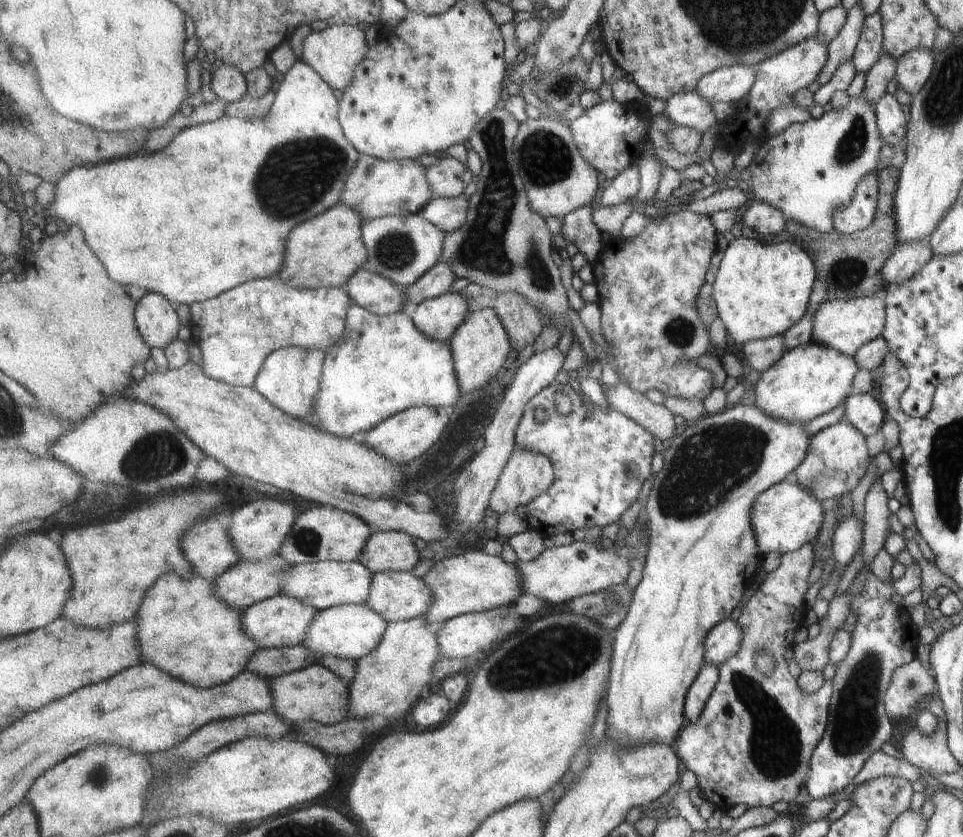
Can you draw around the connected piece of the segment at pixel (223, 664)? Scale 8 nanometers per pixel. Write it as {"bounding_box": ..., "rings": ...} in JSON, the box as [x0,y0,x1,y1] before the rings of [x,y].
{"bounding_box":[134,573,260,689],"rings":[[[166,573],[150,589],[134,619],[138,624],[142,661],[152,663],[170,676],[195,687],[209,689],[229,683],[247,670],[249,660],[260,650],[259,644],[242,626],[242,614],[243,610],[235,609],[220,598],[217,582],[196,573],[190,579]]]}

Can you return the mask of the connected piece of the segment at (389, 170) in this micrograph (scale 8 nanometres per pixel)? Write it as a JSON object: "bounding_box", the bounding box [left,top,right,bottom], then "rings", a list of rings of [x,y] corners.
{"bounding_box":[341,155,434,222],"rings":[[[362,155],[354,173],[347,180],[341,203],[358,211],[364,222],[390,215],[421,213],[434,199],[427,170],[415,159],[387,161]]]}

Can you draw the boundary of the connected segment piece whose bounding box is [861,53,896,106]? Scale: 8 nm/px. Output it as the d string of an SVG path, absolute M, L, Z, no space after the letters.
M882 53L876 64L865 75L865 84L861 93L868 103L873 106L881 96L884 96L887 83L893 78L895 72L896 60Z

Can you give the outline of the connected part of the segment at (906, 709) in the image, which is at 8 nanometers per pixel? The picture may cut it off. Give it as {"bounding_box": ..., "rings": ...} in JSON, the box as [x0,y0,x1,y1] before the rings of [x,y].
{"bounding_box":[883,660,936,722],"rings":[[[915,660],[909,663],[903,664],[902,666],[896,667],[890,677],[887,689],[883,694],[884,712],[888,717],[889,721],[899,722],[902,719],[909,719],[910,714],[917,708],[922,698],[931,699],[936,692],[936,687],[933,686],[933,678],[929,676],[926,667],[921,667]]]}

